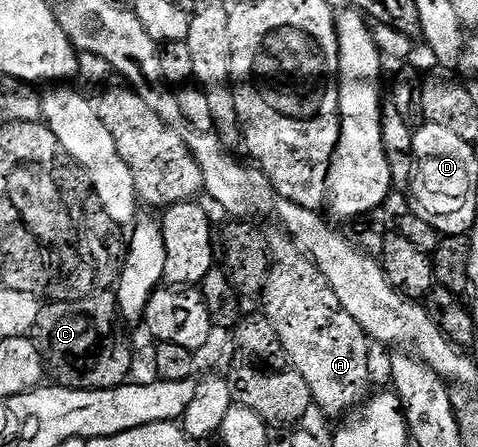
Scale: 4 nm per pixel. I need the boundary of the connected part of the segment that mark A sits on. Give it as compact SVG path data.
M272 235L269 240L269 271L261 293L262 315L270 320L273 330L277 330L277 338L281 342L283 352L291 359L288 360L290 367L296 368L301 378L305 378L311 391L312 405L316 409L320 408L327 416L346 417L364 403L372 391L372 345L362 326L343 309L337 294L327 285L327 279L321 275L311 257L304 254L290 236L278 235Z

